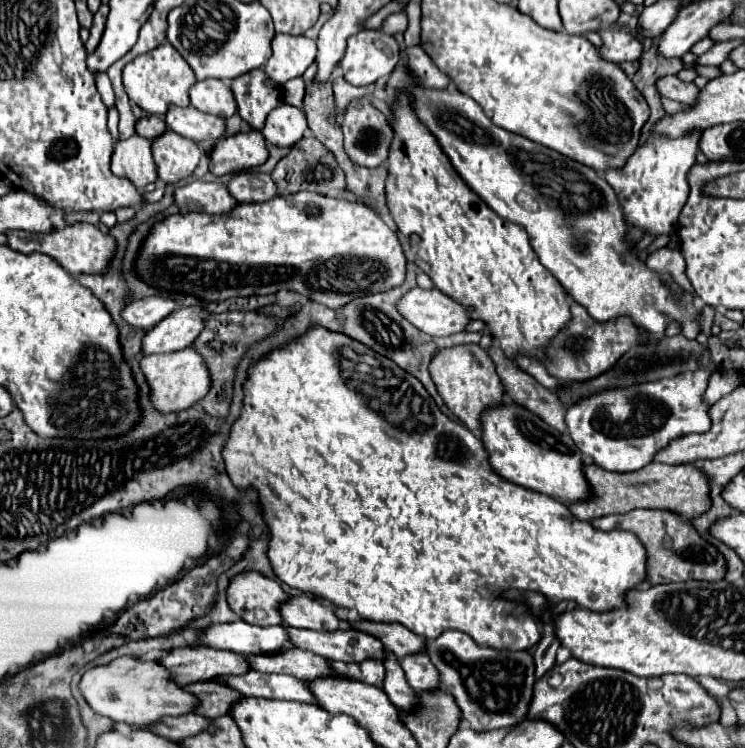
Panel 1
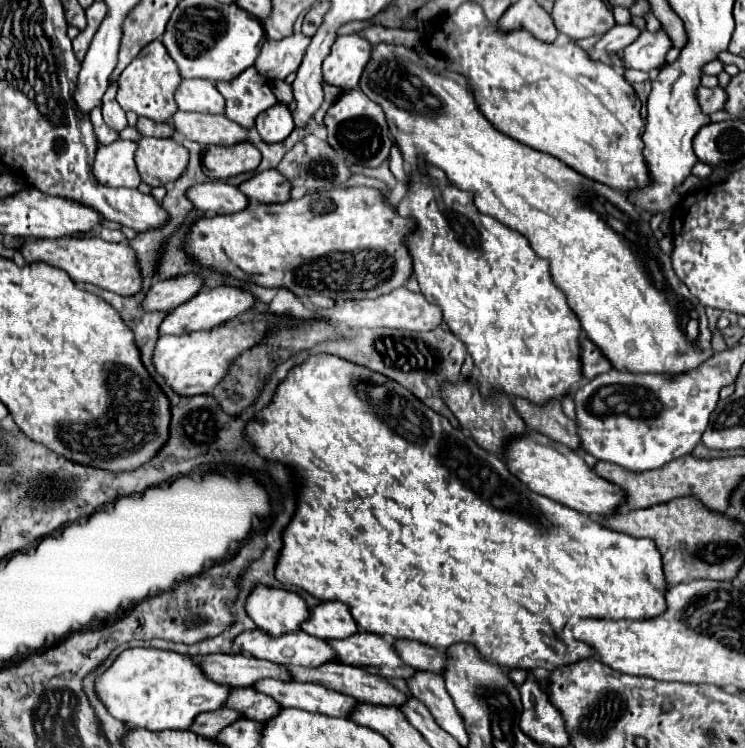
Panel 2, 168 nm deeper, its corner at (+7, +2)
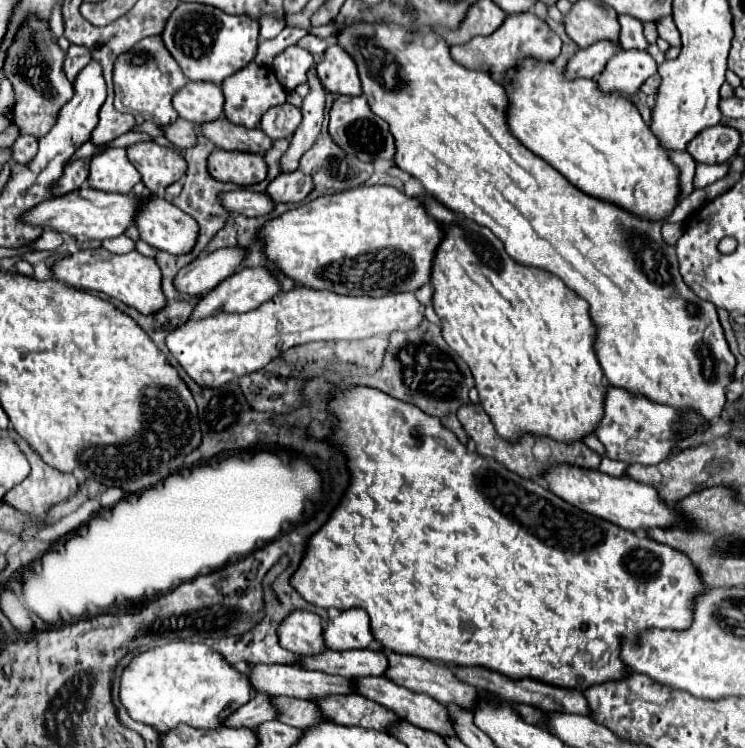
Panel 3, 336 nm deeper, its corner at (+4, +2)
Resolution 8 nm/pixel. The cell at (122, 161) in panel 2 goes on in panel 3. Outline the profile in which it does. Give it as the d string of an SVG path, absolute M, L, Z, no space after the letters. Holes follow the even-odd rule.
M111 147L91 161L89 187L113 193L131 193L133 185L139 183L139 171L127 159L125 147Z

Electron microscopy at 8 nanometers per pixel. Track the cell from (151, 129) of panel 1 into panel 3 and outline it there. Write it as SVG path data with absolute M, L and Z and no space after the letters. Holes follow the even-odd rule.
M177 119L175 123L163 127L165 129L165 137L181 147L181 149L189 149L189 147L195 147L197 145L197 129L193 123L189 121L183 121L183 119Z

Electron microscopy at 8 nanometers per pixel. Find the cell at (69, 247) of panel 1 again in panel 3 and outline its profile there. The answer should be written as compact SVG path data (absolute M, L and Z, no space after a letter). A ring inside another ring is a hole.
M85 249L75 255L69 255L55 263L53 267L55 279L63 281L75 289L83 291L101 291L133 309L137 309L143 315L155 315L165 309L167 299L161 291L161 269L155 263L155 259L143 257L137 251L131 251L127 255L115 255L107 249Z

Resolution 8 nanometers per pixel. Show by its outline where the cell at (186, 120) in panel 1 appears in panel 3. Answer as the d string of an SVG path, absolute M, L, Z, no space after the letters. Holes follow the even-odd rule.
M217 119L201 127L205 137L211 137L217 147L227 151L247 151L247 153L267 153L273 147L273 141L259 129L247 129L235 125L227 119Z

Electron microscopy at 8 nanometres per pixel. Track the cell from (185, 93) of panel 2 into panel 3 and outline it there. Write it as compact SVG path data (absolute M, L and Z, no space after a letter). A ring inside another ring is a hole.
M187 81L173 97L173 107L179 117L201 125L207 121L219 119L223 113L223 93L219 85L203 83L203 81Z

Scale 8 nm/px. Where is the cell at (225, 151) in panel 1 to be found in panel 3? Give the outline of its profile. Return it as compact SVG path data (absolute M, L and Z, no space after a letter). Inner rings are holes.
M215 149L215 153L209 157L209 175L215 181L247 187L261 183L267 177L267 163L263 161L263 155Z

